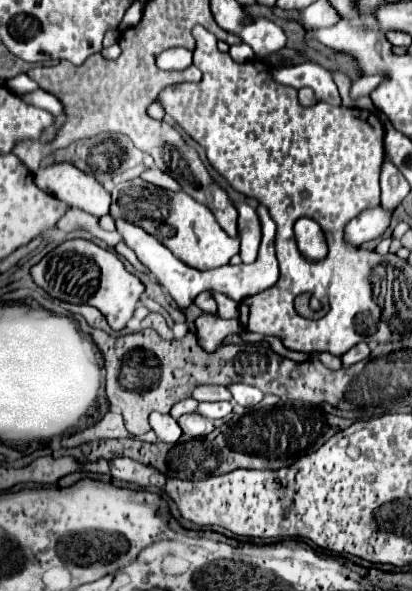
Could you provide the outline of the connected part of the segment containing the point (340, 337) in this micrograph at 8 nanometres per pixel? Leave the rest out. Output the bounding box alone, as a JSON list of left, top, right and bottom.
[157,25,393,357]

